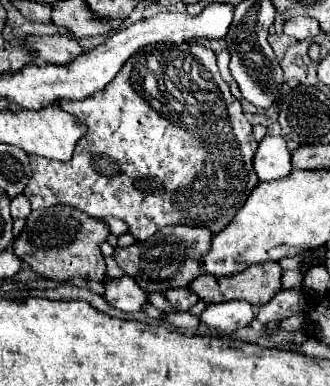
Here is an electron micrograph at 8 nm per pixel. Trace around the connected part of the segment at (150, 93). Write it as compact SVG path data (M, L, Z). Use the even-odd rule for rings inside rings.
M184 44L184 46L150 46L138 50L134 56L126 60L122 70L116 74L116 78L100 92L96 92L90 98L84 100L58 100L60 108L78 116L80 122L86 124L86 134L76 142L74 156L68 162L58 160L46 160L40 156L30 154L30 166L32 166L32 178L28 186L24 188L24 194L32 202L32 208L50 208L50 206L70 206L76 210L86 212L92 218L106 218L114 216L128 224L128 232L136 238L136 242L146 242L152 234L156 234L160 228L170 224L186 224L186 226L204 226L212 230L214 234L224 230L228 222L238 214L240 206L246 202L248 194L258 184L258 178L252 170L252 158L256 152L258 142L252 136L252 124L244 118L240 102L230 94L228 84L222 80L220 70L216 66L216 54L204 46L204 44Z

